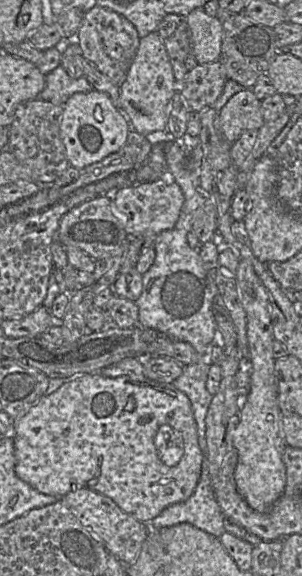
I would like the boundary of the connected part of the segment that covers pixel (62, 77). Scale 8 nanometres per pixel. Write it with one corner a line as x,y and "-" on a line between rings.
59,65
45,77
45,86
35,99
41,99
54,105
64,105
75,93
94,90
85,76
75,79
70,77
62,65

